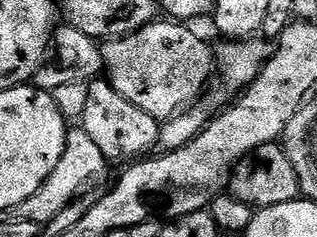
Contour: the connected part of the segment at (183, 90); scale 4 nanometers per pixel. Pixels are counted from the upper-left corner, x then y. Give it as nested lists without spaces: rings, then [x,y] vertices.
[[[158,19],[147,27],[135,31],[126,37],[114,37],[101,45],[101,64],[104,76],[110,85],[123,95],[123,99],[135,103],[135,107],[147,111],[158,121],[164,123],[186,107],[194,104],[206,92],[205,84],[209,76],[215,73],[215,53],[197,33],[189,30],[188,24],[176,19]]]

